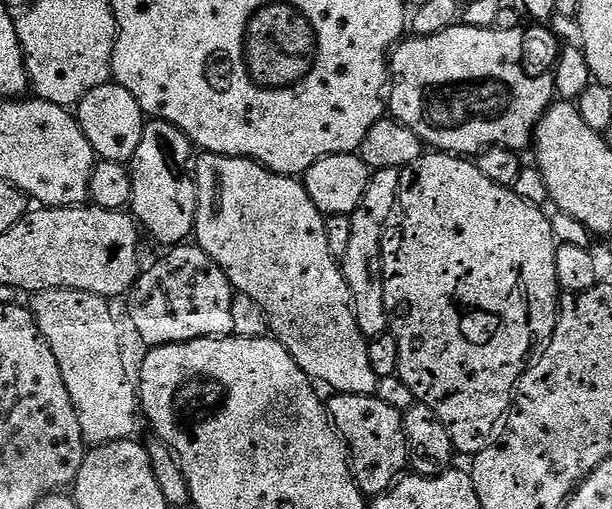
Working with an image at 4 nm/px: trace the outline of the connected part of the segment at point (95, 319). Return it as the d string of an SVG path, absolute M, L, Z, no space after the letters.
M37 290L34 313L58 368L62 368L62 380L66 380L66 392L74 400L78 412L78 424L82 424L82 436L89 447L105 446L111 442L122 442L133 437L138 418L138 390L128 379L128 370L124 367L124 354L120 351L120 330L116 327L116 318L112 315L109 299L99 298L97 294L81 290Z

